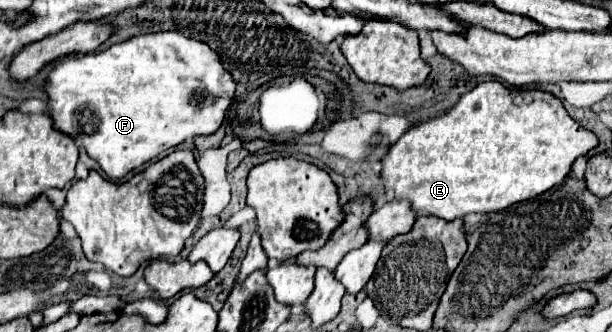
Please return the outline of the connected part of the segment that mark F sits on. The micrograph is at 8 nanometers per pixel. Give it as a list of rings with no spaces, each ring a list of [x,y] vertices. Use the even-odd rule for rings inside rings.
[[[156,32],[134,36],[100,54],[64,58],[50,72],[46,90],[50,94],[50,116],[54,128],[78,140],[86,152],[98,160],[108,178],[118,180],[140,164],[178,146],[186,138],[216,132],[234,100],[236,82],[230,72],[222,68],[218,52],[206,42],[186,38],[178,32]]]

